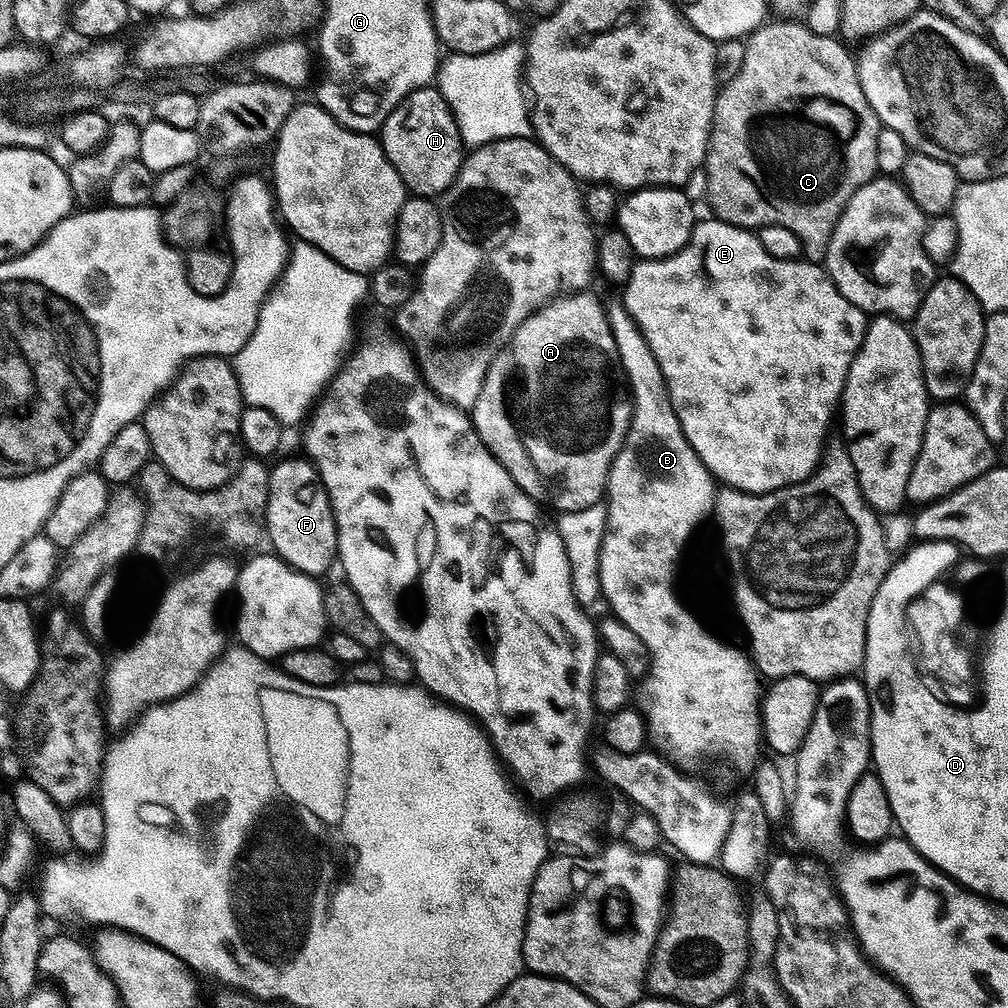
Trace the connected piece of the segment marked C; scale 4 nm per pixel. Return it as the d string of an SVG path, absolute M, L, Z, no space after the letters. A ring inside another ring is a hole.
M765 22L747 37L741 69L717 91L712 115L712 133L708 135L708 154L702 165L702 176L704 172L704 180L708 183L708 204L712 207L711 215L715 219L725 220L727 224L749 230L758 230L762 226L786 226L786 230L797 236L803 259L820 262L828 253L828 243L834 234L838 218L844 213L844 207L859 188L866 186L877 175L878 136L882 125L870 102L866 102L866 94L862 94L857 57L851 56L843 48L845 45L836 36L814 34L804 22L780 23L784 24Z

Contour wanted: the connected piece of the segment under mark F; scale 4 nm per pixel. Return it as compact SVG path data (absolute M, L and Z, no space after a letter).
M281 459L276 465L271 465L268 474L268 505L264 511L266 540L272 543L271 551L291 568L305 572L307 576L320 578L338 560L336 519L318 470L311 460L298 459Z

